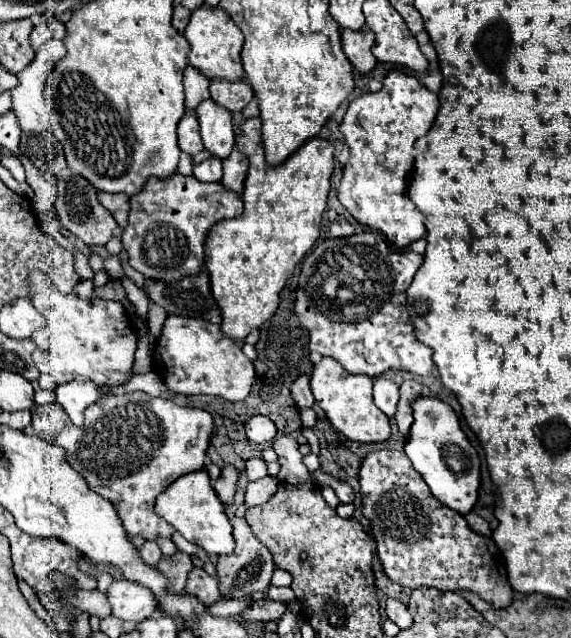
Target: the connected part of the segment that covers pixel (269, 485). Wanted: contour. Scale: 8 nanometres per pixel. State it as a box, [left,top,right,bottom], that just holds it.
[245,477,279,509]

